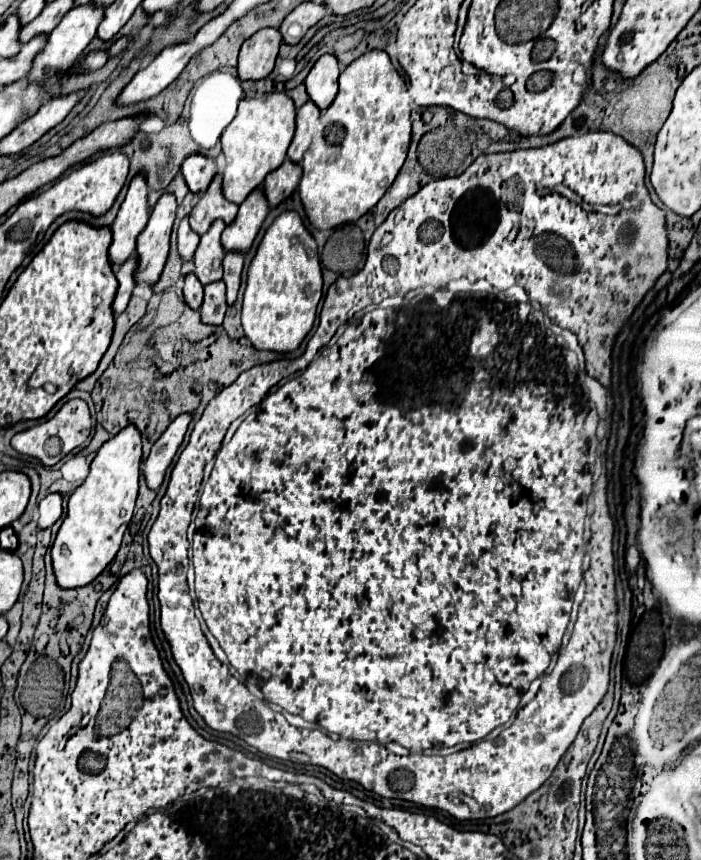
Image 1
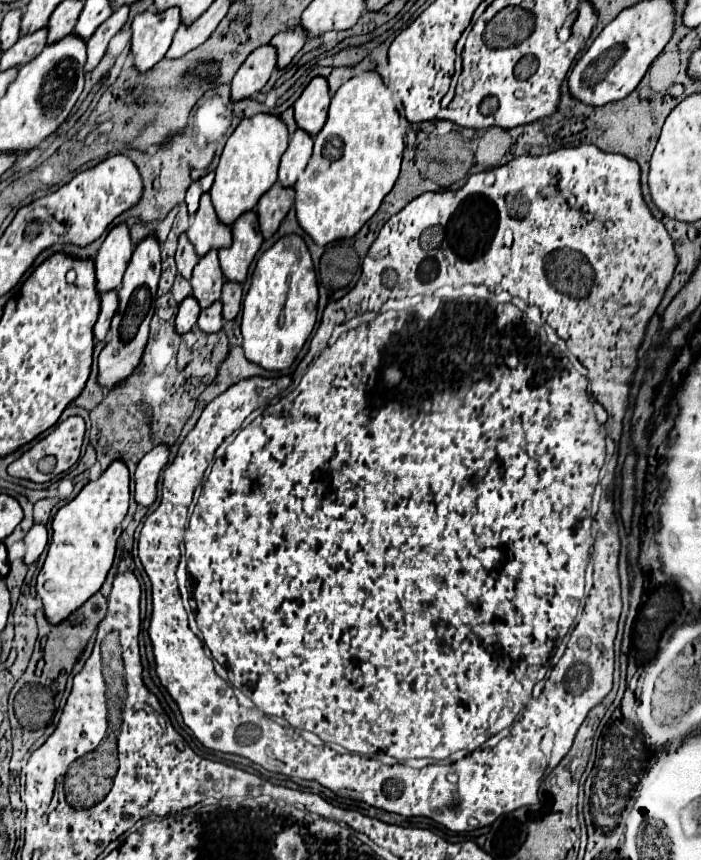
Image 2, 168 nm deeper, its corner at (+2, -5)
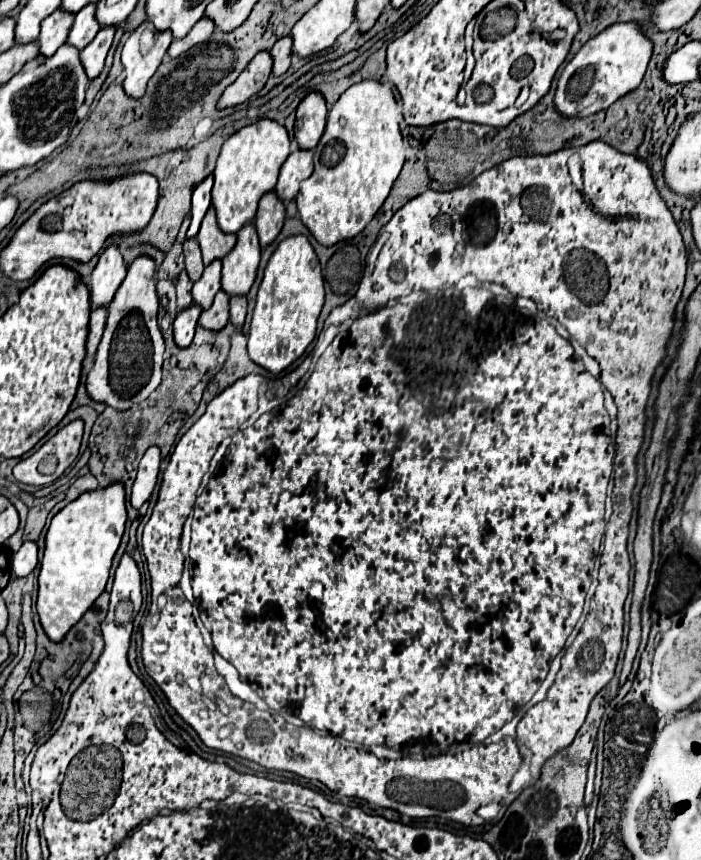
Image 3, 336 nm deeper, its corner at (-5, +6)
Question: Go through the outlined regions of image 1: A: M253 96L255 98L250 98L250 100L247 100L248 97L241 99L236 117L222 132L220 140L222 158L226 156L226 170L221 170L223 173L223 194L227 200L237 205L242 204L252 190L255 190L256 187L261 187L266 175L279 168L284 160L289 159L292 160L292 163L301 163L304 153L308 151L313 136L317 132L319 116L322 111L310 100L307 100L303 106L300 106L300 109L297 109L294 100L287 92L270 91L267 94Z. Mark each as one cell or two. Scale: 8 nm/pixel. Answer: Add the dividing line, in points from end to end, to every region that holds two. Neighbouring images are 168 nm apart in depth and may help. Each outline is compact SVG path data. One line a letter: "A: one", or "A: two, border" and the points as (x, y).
A: two, border (297, 109), (295, 130), (286, 150), (287, 158)

